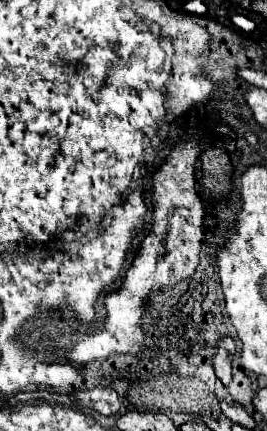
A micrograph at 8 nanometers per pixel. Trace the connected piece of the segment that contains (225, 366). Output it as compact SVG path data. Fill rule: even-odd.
M219 345L215 349L213 369L215 369L215 375L221 379L223 385L231 383L231 355L229 355L227 349L223 349L223 345Z

